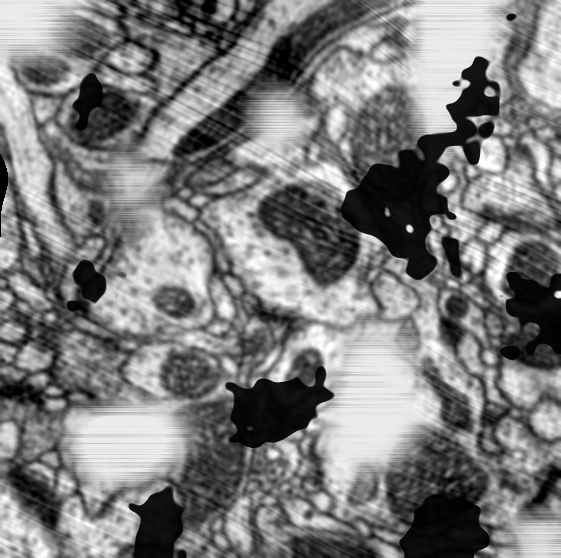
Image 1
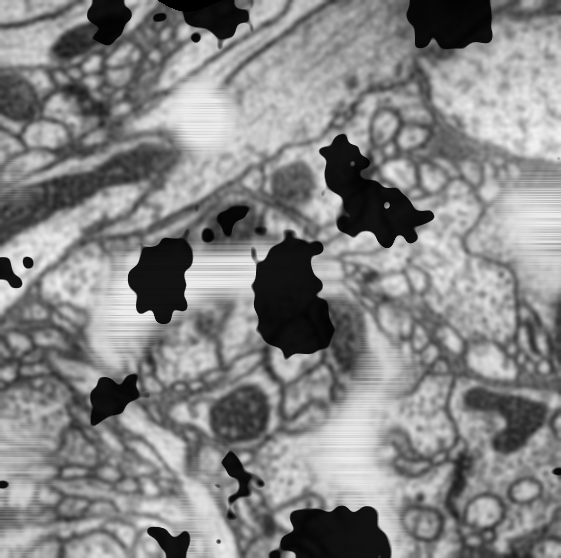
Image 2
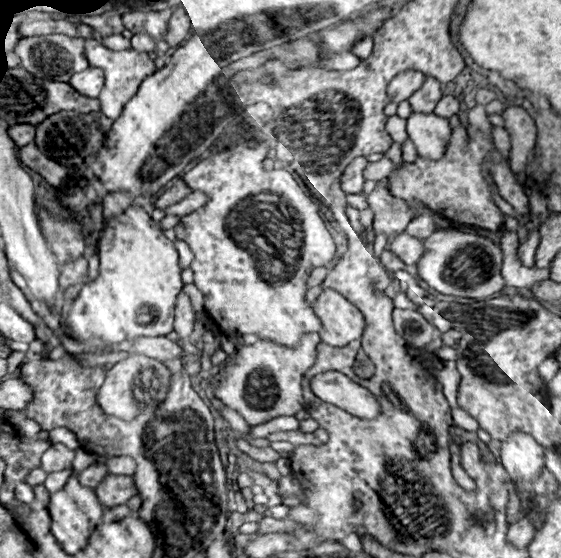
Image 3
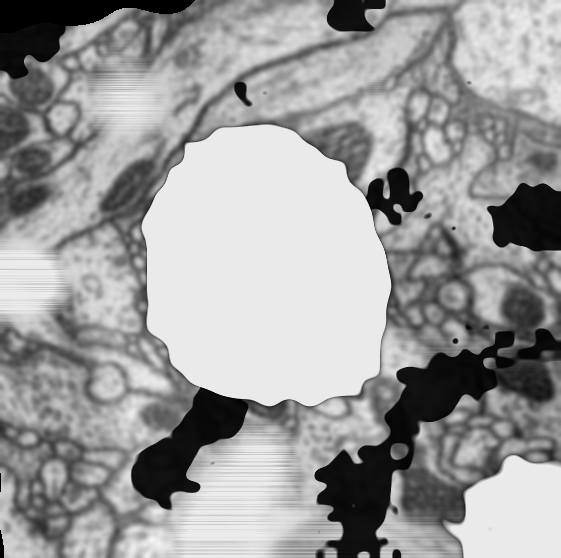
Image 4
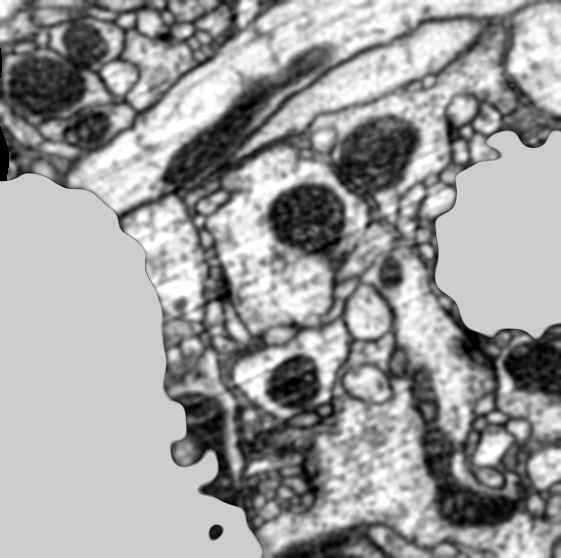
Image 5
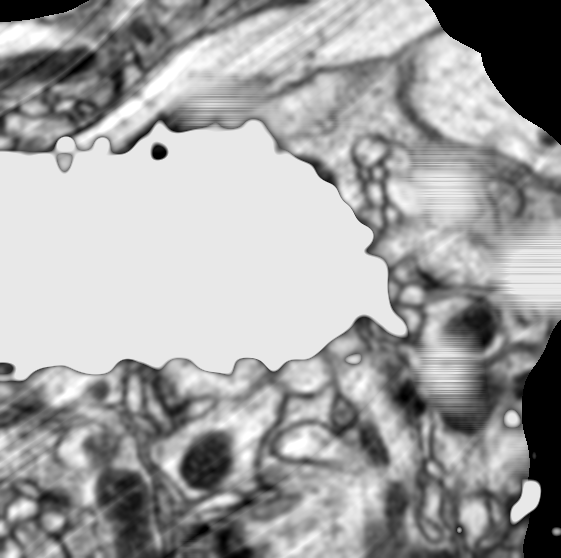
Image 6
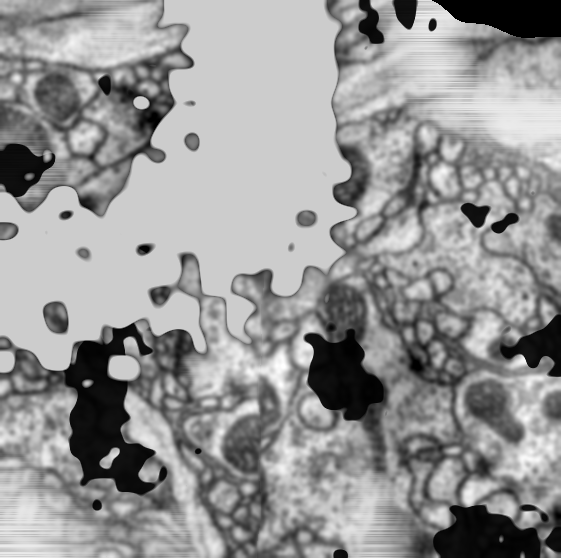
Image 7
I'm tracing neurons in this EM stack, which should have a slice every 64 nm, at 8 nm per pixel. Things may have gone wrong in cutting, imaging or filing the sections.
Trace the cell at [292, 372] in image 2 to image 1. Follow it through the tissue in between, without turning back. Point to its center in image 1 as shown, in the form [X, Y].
[398, 303]

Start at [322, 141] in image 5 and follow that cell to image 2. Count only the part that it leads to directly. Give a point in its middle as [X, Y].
[254, 179]

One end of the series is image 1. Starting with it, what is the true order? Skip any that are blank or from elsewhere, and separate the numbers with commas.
1, 3, 6, 5, 4, 7, 2

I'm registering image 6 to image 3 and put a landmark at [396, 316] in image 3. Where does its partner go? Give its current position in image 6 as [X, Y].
[371, 357]

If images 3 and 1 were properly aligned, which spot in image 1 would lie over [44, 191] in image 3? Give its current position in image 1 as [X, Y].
[68, 172]

